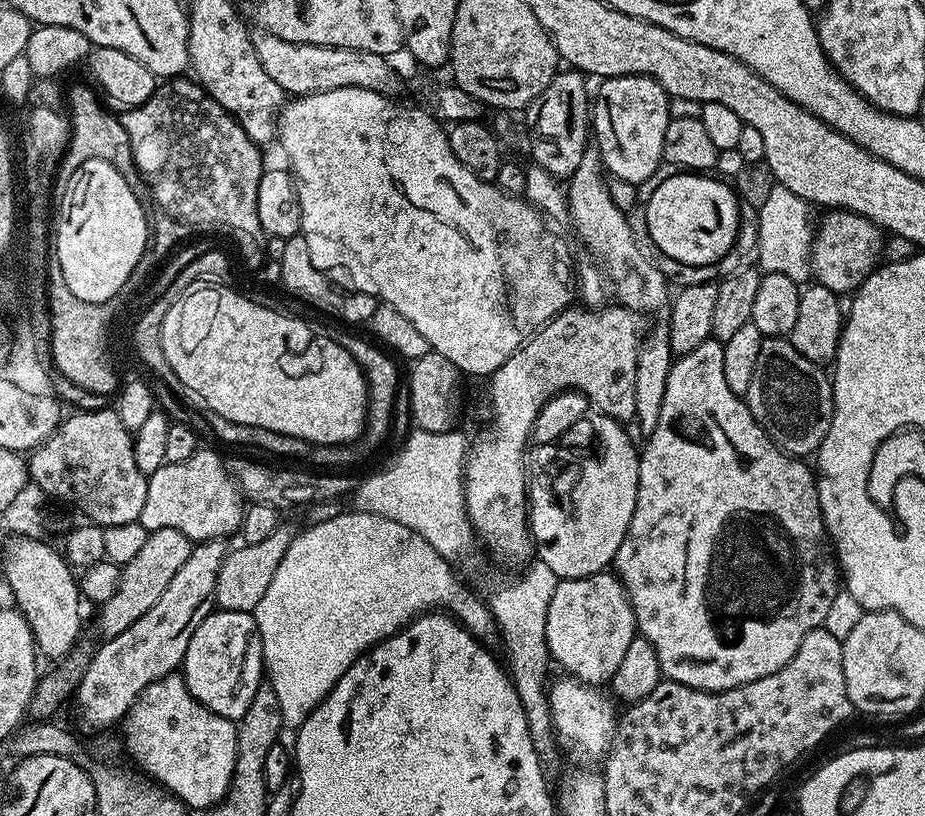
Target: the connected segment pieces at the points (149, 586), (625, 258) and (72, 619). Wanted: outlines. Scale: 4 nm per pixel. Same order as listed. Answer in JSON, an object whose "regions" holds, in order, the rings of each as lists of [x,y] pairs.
{"regions":[[[[163,528],[150,532],[141,552],[122,565],[120,581],[114,594],[110,594],[110,598],[99,605],[96,628],[101,632],[101,637],[117,636],[122,634],[122,630],[134,626],[134,622],[138,622],[138,618],[142,618],[142,614],[146,614],[146,610],[150,610],[150,606],[154,606],[154,602],[162,598],[162,593],[166,586],[170,586],[174,574],[178,574],[178,569],[186,563],[186,558],[190,558],[193,547],[193,541],[188,540],[182,530]]],[[[589,146],[578,170],[567,181],[566,195],[568,198],[567,219],[572,219],[580,240],[592,251],[591,259],[602,269],[610,292],[617,296],[619,303],[631,312],[663,313],[670,304],[669,281],[654,266],[652,256],[640,249],[636,241],[636,232],[632,229],[629,217],[618,206],[614,206],[614,198],[610,198],[606,169],[600,163],[600,151]]],[[[17,535],[4,552],[4,580],[12,591],[15,607],[26,618],[39,655],[57,662],[75,646],[82,635],[80,604],[82,597],[77,573],[59,551],[31,535]]]]}

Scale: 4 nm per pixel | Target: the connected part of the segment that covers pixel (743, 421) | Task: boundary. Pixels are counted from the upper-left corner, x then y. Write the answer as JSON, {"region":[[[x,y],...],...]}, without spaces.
{"region":[[[709,338],[706,342],[702,342],[702,346],[694,346],[694,350],[690,350],[690,354],[685,356],[676,356],[672,362],[672,369],[666,378],[666,398],[662,398],[662,414],[658,414],[658,426],[647,435],[648,440],[639,449],[640,465],[638,466],[638,498],[634,506],[634,518],[630,518],[630,526],[626,530],[626,538],[622,538],[622,546],[618,546],[618,554],[614,561],[614,571],[622,582],[622,586],[626,590],[626,594],[632,603],[634,610],[634,618],[636,619],[636,627],[639,635],[648,639],[650,643],[658,650],[658,662],[663,679],[673,680],[682,686],[690,686],[697,688],[703,692],[725,692],[731,688],[737,688],[743,684],[749,684],[755,680],[766,678],[766,674],[774,674],[778,670],[782,670],[782,666],[786,666],[786,662],[790,662],[790,658],[794,658],[794,654],[798,650],[798,646],[802,646],[802,638],[806,638],[806,634],[810,634],[810,630],[821,627],[830,605],[834,602],[836,593],[842,588],[842,573],[838,567],[838,561],[834,555],[834,549],[829,541],[828,532],[824,528],[824,519],[822,518],[822,510],[818,502],[818,490],[816,489],[817,473],[811,467],[807,468],[803,459],[789,456],[775,444],[768,436],[767,430],[752,416],[752,412],[748,409],[747,403],[741,397],[734,394],[734,390],[730,390],[730,386],[726,383],[726,362],[724,361],[724,346],[721,341],[715,338]]]}

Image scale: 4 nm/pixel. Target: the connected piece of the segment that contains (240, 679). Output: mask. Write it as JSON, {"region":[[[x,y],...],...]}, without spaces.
{"region":[[[212,611],[190,637],[182,675],[190,694],[194,694],[202,706],[222,718],[239,722],[265,675],[264,647],[255,615],[250,612]]]}

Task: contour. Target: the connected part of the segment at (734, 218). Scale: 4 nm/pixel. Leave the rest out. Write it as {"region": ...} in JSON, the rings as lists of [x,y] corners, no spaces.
{"region":[[[680,170],[672,175],[676,176],[666,177],[649,194],[644,208],[644,224],[653,249],[696,268],[717,264],[732,248],[740,225],[740,204],[735,191],[712,174]]]}

